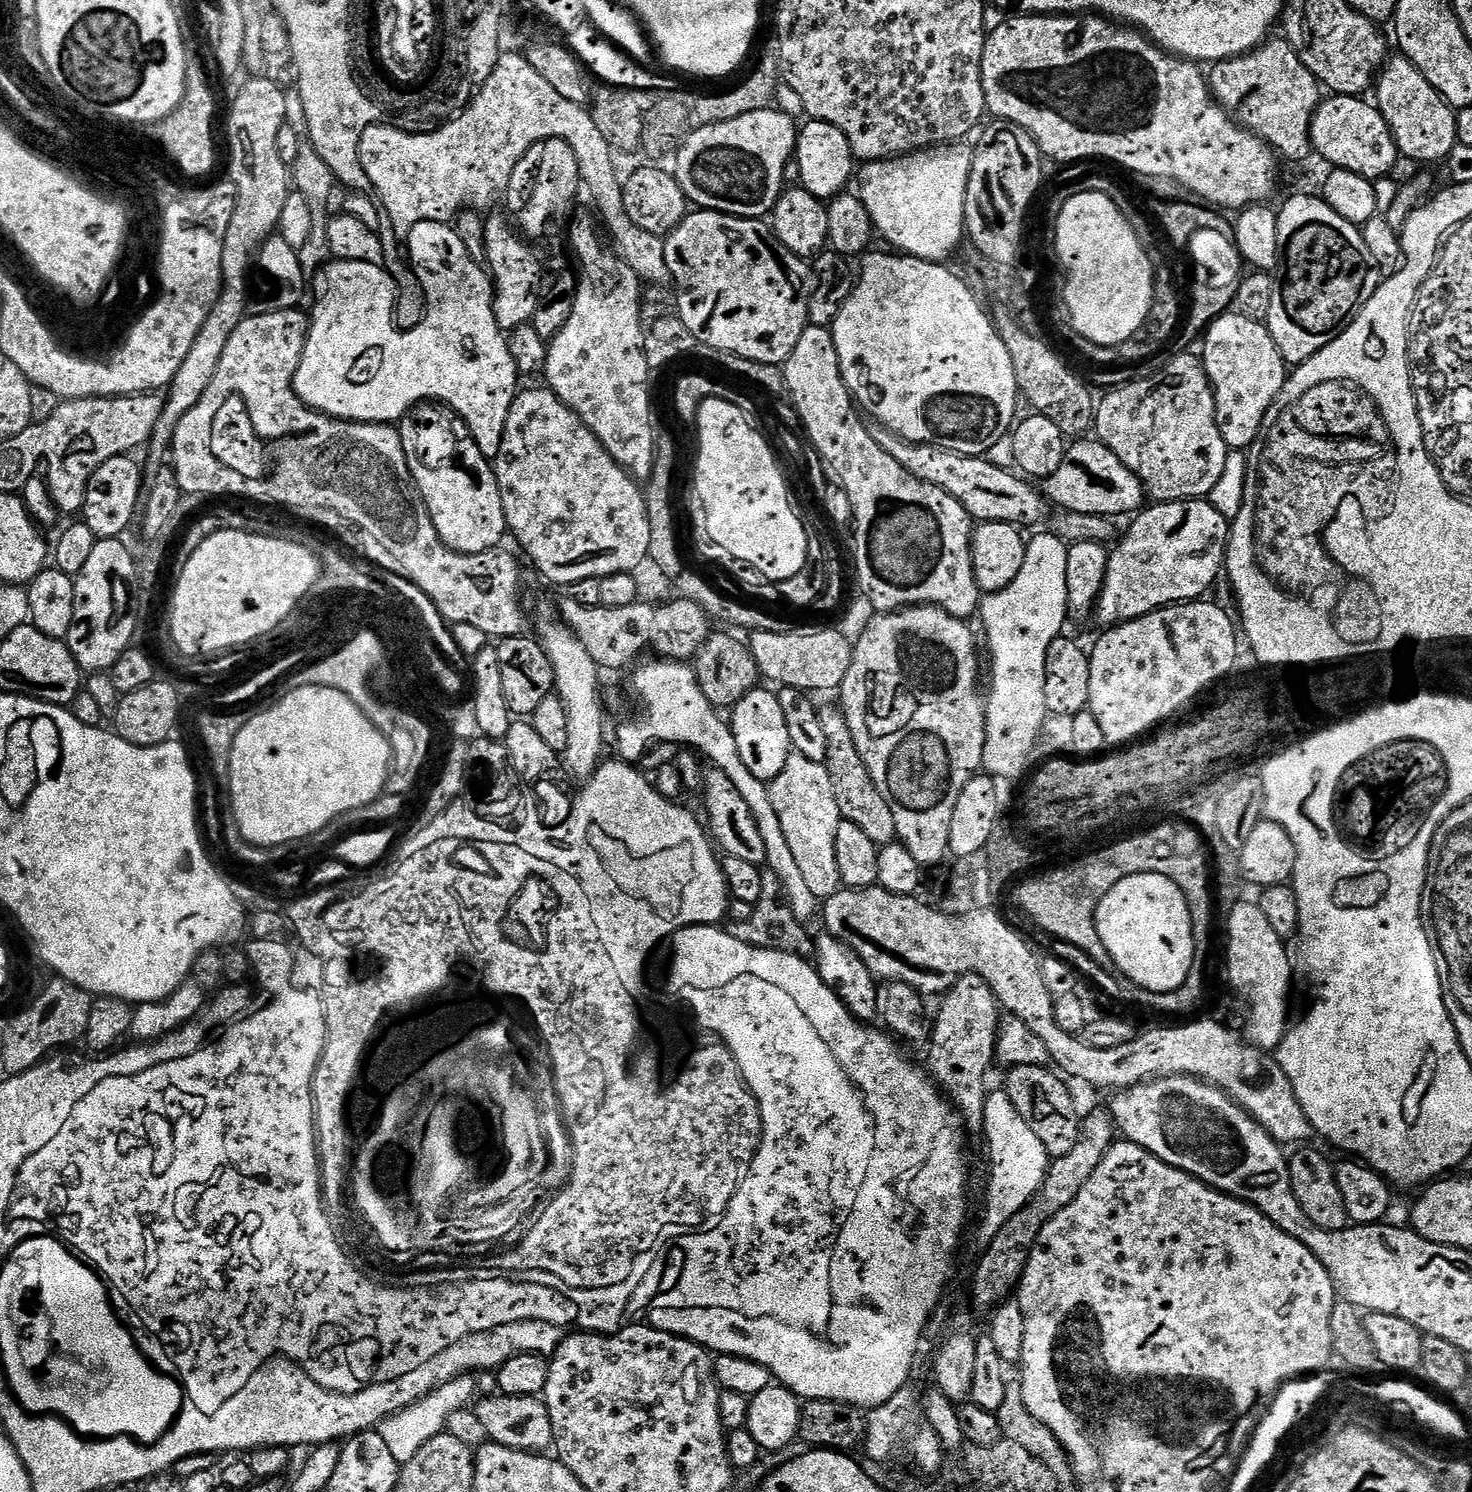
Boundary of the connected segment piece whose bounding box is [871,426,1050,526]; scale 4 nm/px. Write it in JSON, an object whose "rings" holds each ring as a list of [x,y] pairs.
{"rings":[[[887,426],[873,427],[871,434],[874,442],[878,442],[878,446],[882,446],[882,450],[886,450],[886,454],[890,454],[890,458],[894,458],[898,466],[902,466],[902,470],[910,470],[914,478],[930,482],[946,490],[950,498],[962,502],[973,521],[1025,526],[1024,524],[1036,524],[1044,515],[1049,515],[1049,501],[1042,495],[1039,487],[1031,488],[1028,485],[1031,483],[1023,475],[1015,471],[1007,472],[1006,469],[991,464],[984,456],[963,456],[929,444],[911,444],[901,436],[895,436]]]}

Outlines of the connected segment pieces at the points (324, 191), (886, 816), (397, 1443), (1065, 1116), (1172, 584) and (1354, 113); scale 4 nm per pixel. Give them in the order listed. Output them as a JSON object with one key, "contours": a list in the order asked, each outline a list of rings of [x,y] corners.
{"contours":[[[[297,88],[287,89],[284,93],[286,98],[286,120],[285,123],[293,127],[294,134],[298,136],[298,155],[290,166],[290,175],[295,191],[305,198],[310,208],[311,221],[310,236],[306,239],[306,244],[298,249],[300,254],[300,265],[306,274],[315,274],[321,267],[328,264],[333,259],[330,248],[329,235],[327,234],[330,213],[328,211],[328,199],[330,193],[336,186],[335,176],[326,162],[322,161],[316,148],[314,148],[309,136],[306,113],[300,92]]],[[[835,703],[820,708],[822,731],[826,733],[826,758],[830,782],[834,782],[834,798],[838,798],[838,810],[843,819],[850,821],[870,842],[877,846],[893,843],[897,839],[894,826],[894,814],[890,814],[890,806],[886,798],[874,786],[870,774],[866,770],[866,762],[862,762],[862,754],[858,754],[858,746],[854,746],[854,738],[850,734],[850,726],[846,724],[844,713]]],[[[465,1374],[438,1386],[430,1394],[426,1394],[420,1400],[415,1400],[410,1406],[398,1410],[392,1416],[381,1420],[378,1430],[382,1434],[388,1449],[394,1453],[394,1458],[402,1466],[430,1442],[440,1432],[445,1431],[448,1426],[450,1414],[458,1414],[458,1410],[469,1407],[477,1399],[476,1379],[472,1374]]],[[[1018,1065],[1009,1067],[1007,1072],[1006,1091],[1019,1123],[1025,1124],[1033,1131],[1033,1135],[1048,1151],[1049,1157],[1067,1154],[1080,1141],[1082,1120],[1079,1115],[1076,1117],[1076,1108],[1072,1105],[1072,1092],[1063,1084],[1065,1081],[1048,1066]]],[[[1204,498],[1156,502],[1151,506],[1135,513],[1133,520],[1136,521],[1129,526],[1124,537],[1119,537],[1120,545],[1111,549],[1104,585],[1094,609],[1095,619],[1100,619],[1104,626],[1125,624],[1159,608],[1167,608],[1169,604],[1199,600],[1219,576],[1221,579],[1226,564],[1230,521]]],[[[1329,95],[1321,99],[1312,115],[1312,147],[1315,155],[1329,160],[1332,168],[1345,168],[1362,174],[1368,180],[1387,177],[1398,155],[1396,140],[1390,126],[1375,103],[1360,96]]]]}

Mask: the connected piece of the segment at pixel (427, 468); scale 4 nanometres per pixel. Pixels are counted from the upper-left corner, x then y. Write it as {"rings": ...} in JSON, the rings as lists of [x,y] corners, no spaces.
{"rings":[[[421,402],[398,421],[402,450],[414,482],[447,548],[478,554],[497,547],[508,532],[493,465],[478,450],[464,419],[447,404]]]}

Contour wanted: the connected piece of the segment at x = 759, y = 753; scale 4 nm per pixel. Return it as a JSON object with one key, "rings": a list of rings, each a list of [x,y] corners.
{"rings":[[[758,686],[734,705],[730,715],[734,739],[738,742],[738,753],[750,773],[765,782],[778,778],[778,774],[782,774],[782,766],[786,766],[786,758],[790,758],[794,751],[790,730],[786,730],[786,718],[782,718],[779,695],[775,691],[767,692],[764,686]]]}

